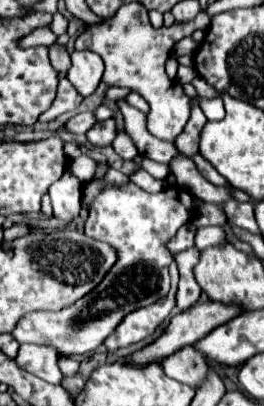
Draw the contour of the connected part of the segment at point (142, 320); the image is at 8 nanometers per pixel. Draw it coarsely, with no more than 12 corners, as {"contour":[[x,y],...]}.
{"contour":[[179,272],[159,302],[125,316],[105,340],[117,350],[149,336],[175,308]]}

